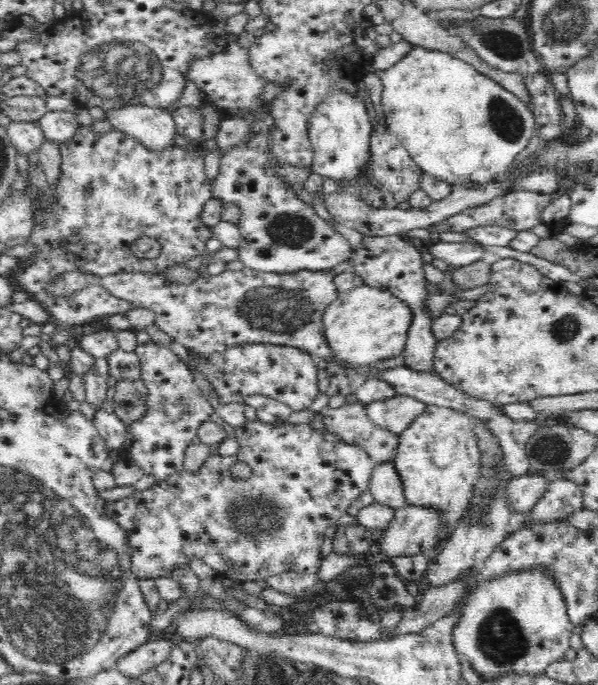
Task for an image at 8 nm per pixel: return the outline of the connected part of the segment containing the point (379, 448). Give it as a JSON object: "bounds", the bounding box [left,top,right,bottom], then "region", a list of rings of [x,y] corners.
{"bounds":[324,403,397,463],"region":[[[344,403],[339,408],[324,407],[325,430],[340,436],[342,442],[360,445],[378,463],[393,460],[397,435],[380,429],[366,418],[364,404]]]}

